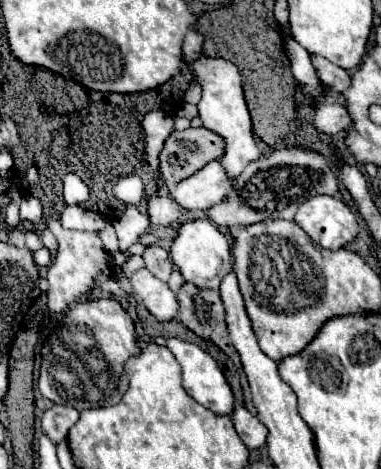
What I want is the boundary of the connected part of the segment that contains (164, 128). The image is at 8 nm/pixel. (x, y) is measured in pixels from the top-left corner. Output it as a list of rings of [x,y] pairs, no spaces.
[[[151,110],[143,118],[143,130],[145,130],[145,152],[149,162],[157,168],[159,166],[159,152],[163,148],[163,142],[173,132],[175,116],[169,116],[165,110]]]

